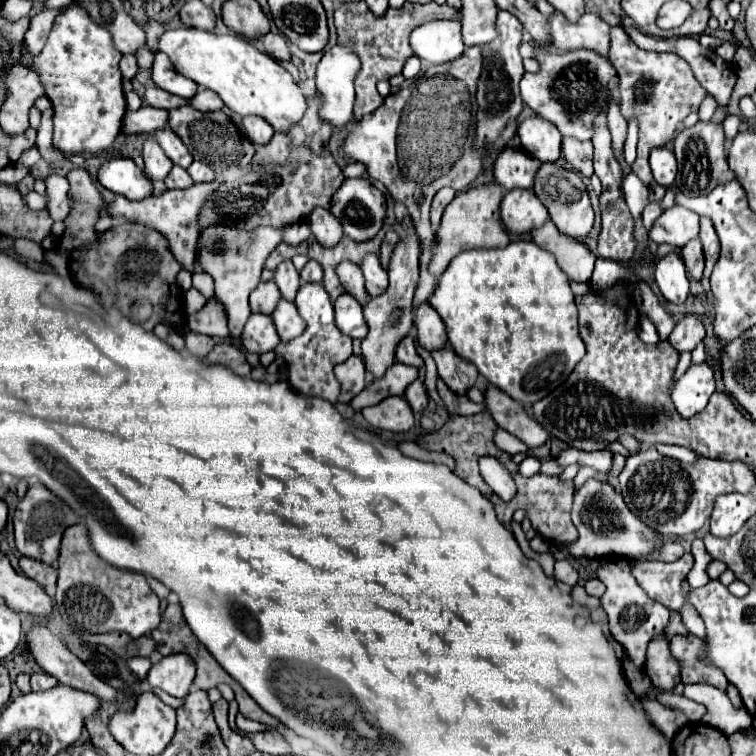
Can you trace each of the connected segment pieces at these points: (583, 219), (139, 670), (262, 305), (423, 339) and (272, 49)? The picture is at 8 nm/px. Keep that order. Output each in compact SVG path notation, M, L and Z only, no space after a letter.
M543 164L537 172L533 192L541 200L541 204L549 210L549 216L551 216L553 224L559 228L559 232L563 232L565 236L571 236L575 240L581 240L583 236L587 236L591 232L593 208L589 202L587 188L577 172L559 168L557 164Z
M129 658L127 660L127 664L129 664L129 668L133 670L133 674L137 674L141 680L147 676L147 672L149 672L149 668L151 668L151 660L149 658Z
M261 282L253 292L251 292L251 310L257 314L269 314L275 310L277 302L281 300L281 292L277 284L271 282Z
M423 302L417 308L415 328L417 328L417 340L425 350L439 350L447 346L445 324L429 302Z
M269 32L269 34L263 36L263 44L265 44L265 52L267 52L269 56L273 56L275 60L291 60L287 42L285 42L281 36Z

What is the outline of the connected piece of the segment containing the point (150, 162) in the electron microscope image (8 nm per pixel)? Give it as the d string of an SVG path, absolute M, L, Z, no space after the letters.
M147 138L143 144L143 160L145 160L145 174L151 180L165 180L165 176L171 172L173 162L165 156L165 152L155 144L153 138Z

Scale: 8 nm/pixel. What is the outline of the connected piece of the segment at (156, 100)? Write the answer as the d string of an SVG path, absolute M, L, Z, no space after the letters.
M157 86L147 88L145 98L147 98L147 104L151 104L151 106L155 106L155 108L163 108L163 110L171 110L171 108L179 108L179 106L183 106L183 104L189 104L187 98L169 94L169 92L165 92L165 90L157 88Z

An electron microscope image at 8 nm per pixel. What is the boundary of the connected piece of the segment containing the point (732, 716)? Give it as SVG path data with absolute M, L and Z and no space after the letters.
M687 684L683 694L695 702L703 702L709 710L707 716L703 718L703 722L719 728L727 736L737 732L739 728L751 728L751 724L753 724L753 718L749 716L749 712L745 708L741 708L741 710L733 708L725 690L719 690L709 684Z

